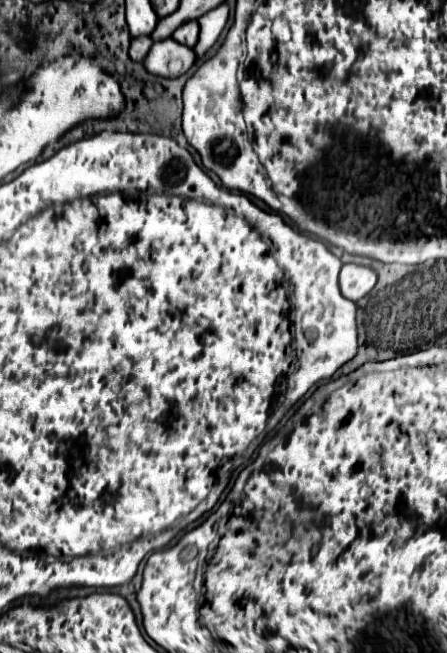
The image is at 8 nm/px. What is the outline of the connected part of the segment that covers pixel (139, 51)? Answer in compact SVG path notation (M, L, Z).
M138 37L138 39L132 39L130 43L130 59L132 61L144 61L144 57L148 55L150 47L152 47L152 39L150 37Z

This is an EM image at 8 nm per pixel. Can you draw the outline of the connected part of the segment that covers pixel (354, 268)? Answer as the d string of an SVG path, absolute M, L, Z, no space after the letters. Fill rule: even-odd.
M348 263L340 271L340 291L350 301L360 301L376 285L376 273L370 267Z

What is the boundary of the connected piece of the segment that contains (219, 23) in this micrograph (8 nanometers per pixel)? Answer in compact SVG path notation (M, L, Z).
M224 1L222 5L218 5L216 9L212 9L212 13L206 13L204 17L200 17L198 25L200 25L200 41L196 43L196 57L204 57L204 53L218 41L220 33L224 31L226 23L228 23L228 13L230 13L230 7L228 7L228 1Z

